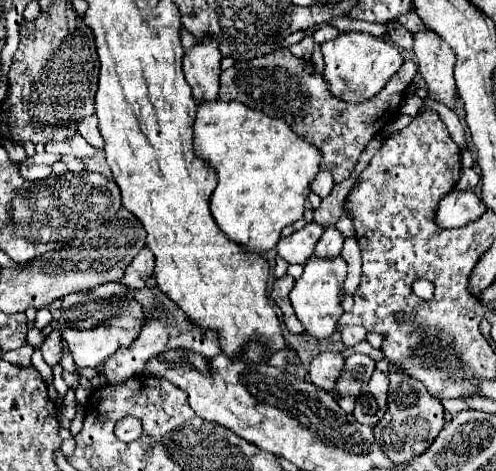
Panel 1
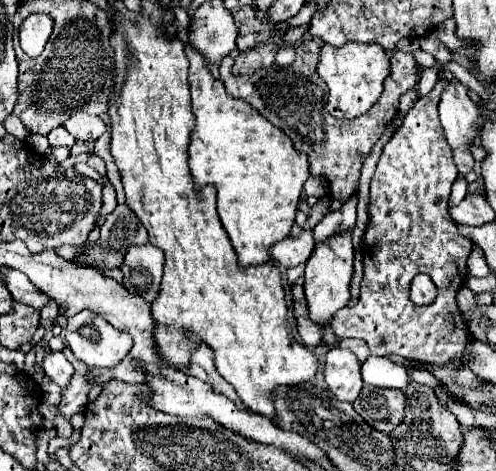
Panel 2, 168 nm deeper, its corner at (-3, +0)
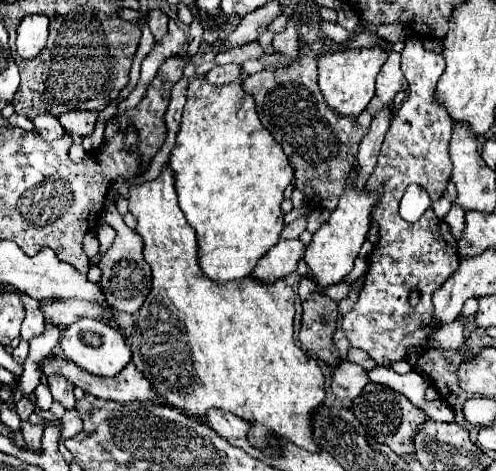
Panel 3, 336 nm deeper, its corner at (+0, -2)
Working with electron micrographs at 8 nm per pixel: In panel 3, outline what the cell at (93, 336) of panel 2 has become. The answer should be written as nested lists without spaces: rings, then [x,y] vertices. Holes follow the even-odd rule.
[[[89,318],[77,320],[75,324],[71,324],[63,330],[61,350],[63,350],[67,360],[75,362],[83,370],[97,374],[97,376],[115,376],[117,372],[121,372],[131,362],[131,350],[125,344],[123,334],[105,322],[89,320]]]

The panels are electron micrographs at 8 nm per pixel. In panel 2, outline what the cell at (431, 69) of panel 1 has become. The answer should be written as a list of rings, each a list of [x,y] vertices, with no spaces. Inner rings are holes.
[[[448,80],[448,86],[444,86],[440,98],[440,122],[454,152],[458,172],[464,176],[474,168],[468,146],[480,132],[480,110],[476,110],[476,104],[468,96],[468,88],[460,80]]]

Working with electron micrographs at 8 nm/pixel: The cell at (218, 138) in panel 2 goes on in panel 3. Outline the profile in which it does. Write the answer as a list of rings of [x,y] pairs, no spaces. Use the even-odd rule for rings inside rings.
[[[243,76],[223,86],[211,86],[205,78],[189,80],[187,104],[181,128],[169,156],[179,208],[197,234],[197,260],[201,272],[213,282],[233,282],[251,276],[259,258],[279,242],[283,230],[283,190],[293,180],[293,168],[283,148],[261,124],[253,98],[243,90]]]

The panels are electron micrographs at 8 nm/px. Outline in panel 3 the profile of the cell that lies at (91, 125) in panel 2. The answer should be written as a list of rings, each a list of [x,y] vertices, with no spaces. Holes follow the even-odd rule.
[[[73,110],[73,112],[65,112],[59,116],[61,126],[65,128],[67,134],[71,136],[89,136],[93,132],[93,126],[97,122],[99,112],[81,112],[81,110]]]

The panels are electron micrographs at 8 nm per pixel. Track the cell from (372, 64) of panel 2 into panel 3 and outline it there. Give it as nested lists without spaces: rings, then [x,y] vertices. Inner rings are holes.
[[[349,48],[333,56],[319,58],[319,88],[331,110],[343,116],[359,116],[375,94],[375,78],[387,60],[381,48]]]

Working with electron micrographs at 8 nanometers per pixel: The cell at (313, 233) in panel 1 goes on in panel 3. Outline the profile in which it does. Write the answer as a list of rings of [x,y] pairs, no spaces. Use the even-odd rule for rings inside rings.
[[[279,240],[255,266],[253,278],[263,284],[273,284],[297,270],[297,262],[303,256],[303,244],[299,240]]]

